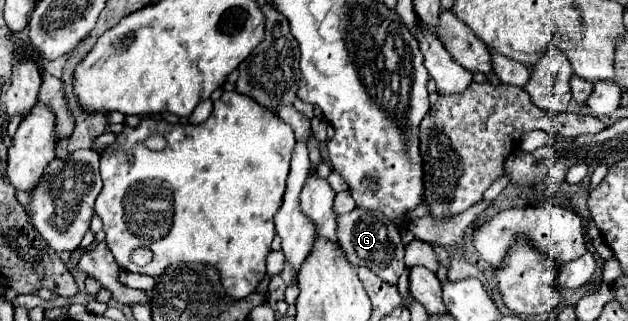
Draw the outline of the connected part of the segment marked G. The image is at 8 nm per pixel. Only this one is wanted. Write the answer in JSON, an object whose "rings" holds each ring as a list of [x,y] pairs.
{"rings":[[[355,208],[353,212],[337,216],[337,238],[353,266],[365,266],[365,268],[373,270],[379,278],[389,282],[391,286],[397,286],[399,276],[403,274],[403,270],[407,266],[403,260],[405,252],[403,252],[401,234],[399,234],[399,228],[395,226],[395,222],[387,220],[387,216],[383,216],[381,212]]]}

